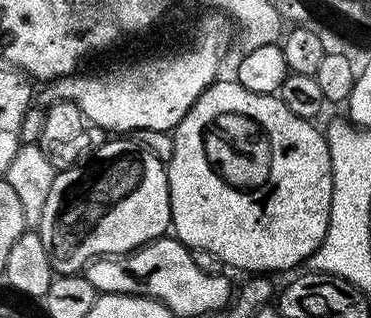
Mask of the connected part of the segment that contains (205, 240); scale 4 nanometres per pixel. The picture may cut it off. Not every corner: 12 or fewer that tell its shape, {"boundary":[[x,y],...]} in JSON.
{"boundary":[[216,78],[174,129],[174,238],[246,273],[306,264],[326,134]]}

